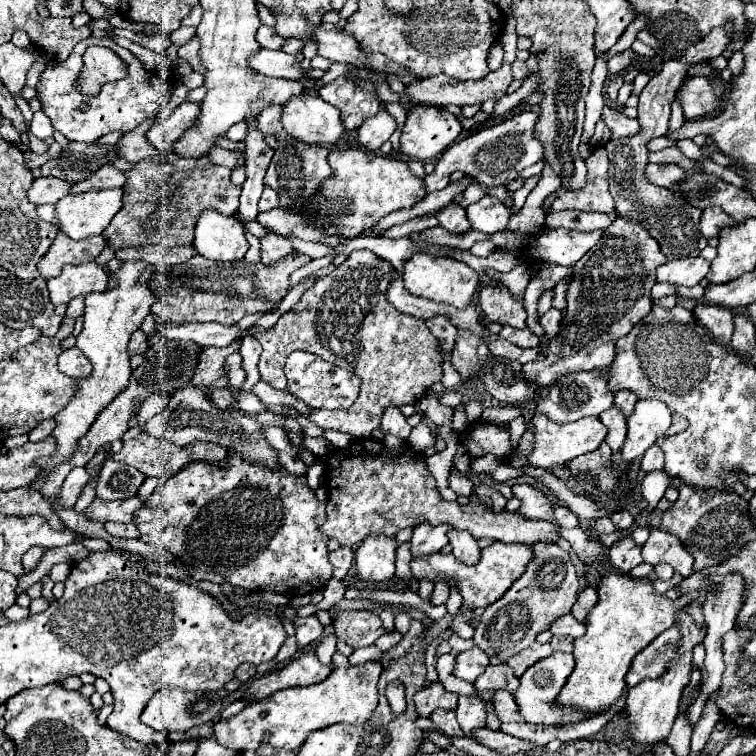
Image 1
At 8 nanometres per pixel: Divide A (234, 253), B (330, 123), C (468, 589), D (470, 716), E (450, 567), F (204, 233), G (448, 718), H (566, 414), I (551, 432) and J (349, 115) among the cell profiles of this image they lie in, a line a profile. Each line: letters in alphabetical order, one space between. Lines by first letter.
A F
B
C E
D
G
H
I
J

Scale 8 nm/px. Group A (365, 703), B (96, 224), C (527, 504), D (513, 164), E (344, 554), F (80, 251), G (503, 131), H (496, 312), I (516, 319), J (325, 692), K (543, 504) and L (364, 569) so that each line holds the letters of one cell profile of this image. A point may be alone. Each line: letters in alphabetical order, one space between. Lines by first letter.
A J
B
C K
D G
E
F
H I
L

